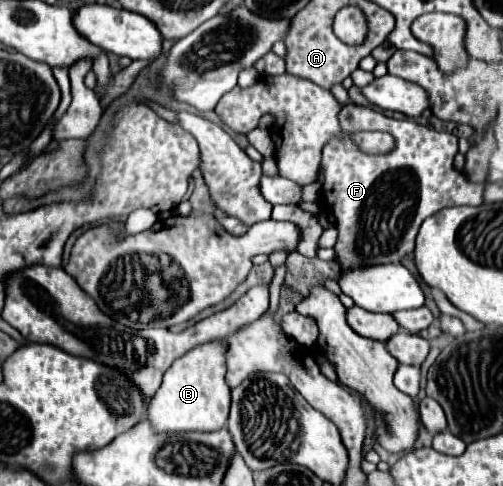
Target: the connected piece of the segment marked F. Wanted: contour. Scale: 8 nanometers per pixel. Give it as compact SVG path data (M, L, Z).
M348 104L340 112L340 124L344 132L360 132L360 130L380 130L390 132L396 138L396 148L386 156L368 156L362 154L350 140L332 140L322 150L320 162L320 182L322 182L322 198L326 210L336 218L338 242L336 262L340 264L342 272L354 268L368 268L378 264L396 264L402 262L404 256L412 254L414 240L418 234L420 224L436 214L442 208L450 206L480 206L484 202L484 184L468 180L462 172L454 170L452 160L458 152L458 138L450 132L436 132L434 128L426 128L422 124L410 120L394 120L388 118L372 108Z

